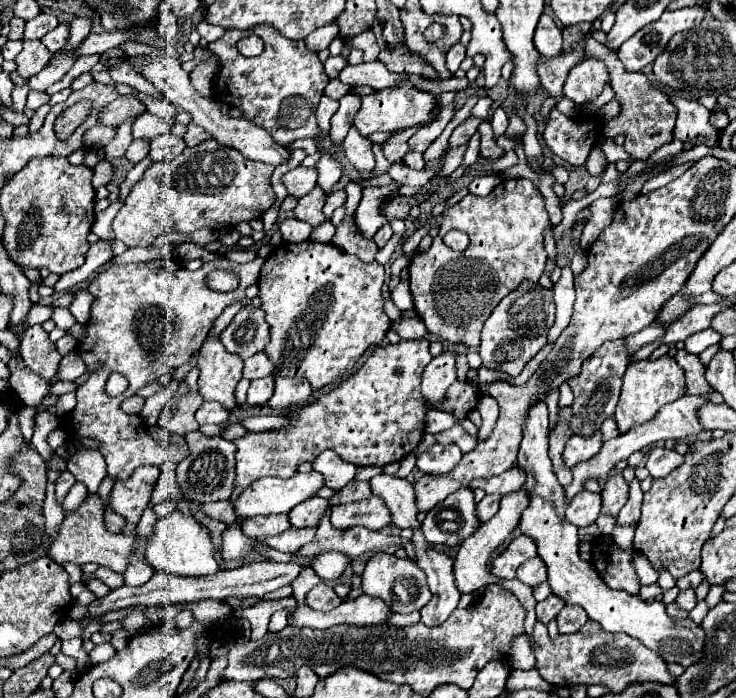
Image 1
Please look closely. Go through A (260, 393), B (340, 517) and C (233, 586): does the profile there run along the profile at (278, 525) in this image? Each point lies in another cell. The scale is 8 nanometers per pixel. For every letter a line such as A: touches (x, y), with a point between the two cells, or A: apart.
A: apart
B: apart
C: apart

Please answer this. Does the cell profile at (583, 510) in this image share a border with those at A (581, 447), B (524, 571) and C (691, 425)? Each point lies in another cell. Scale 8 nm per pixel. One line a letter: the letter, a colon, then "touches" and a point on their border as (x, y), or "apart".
A: apart
B: apart
C: touches (576, 493)

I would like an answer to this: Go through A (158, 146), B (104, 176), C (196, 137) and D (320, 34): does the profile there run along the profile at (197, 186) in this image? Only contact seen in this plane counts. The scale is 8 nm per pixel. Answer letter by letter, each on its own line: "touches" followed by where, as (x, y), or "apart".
A: touches (171, 158)
B: apart
C: touches (198, 144)
D: apart

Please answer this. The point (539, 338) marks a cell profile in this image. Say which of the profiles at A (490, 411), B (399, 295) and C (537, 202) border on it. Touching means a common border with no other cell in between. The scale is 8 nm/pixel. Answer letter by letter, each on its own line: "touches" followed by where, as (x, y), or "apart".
A: apart
B: apart
C: touches (493, 308)

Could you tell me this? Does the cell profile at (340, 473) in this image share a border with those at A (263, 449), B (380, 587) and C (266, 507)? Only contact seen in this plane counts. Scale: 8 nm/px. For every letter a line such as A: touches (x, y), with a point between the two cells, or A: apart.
A: touches (338, 456)
B: apart
C: touches (321, 476)

